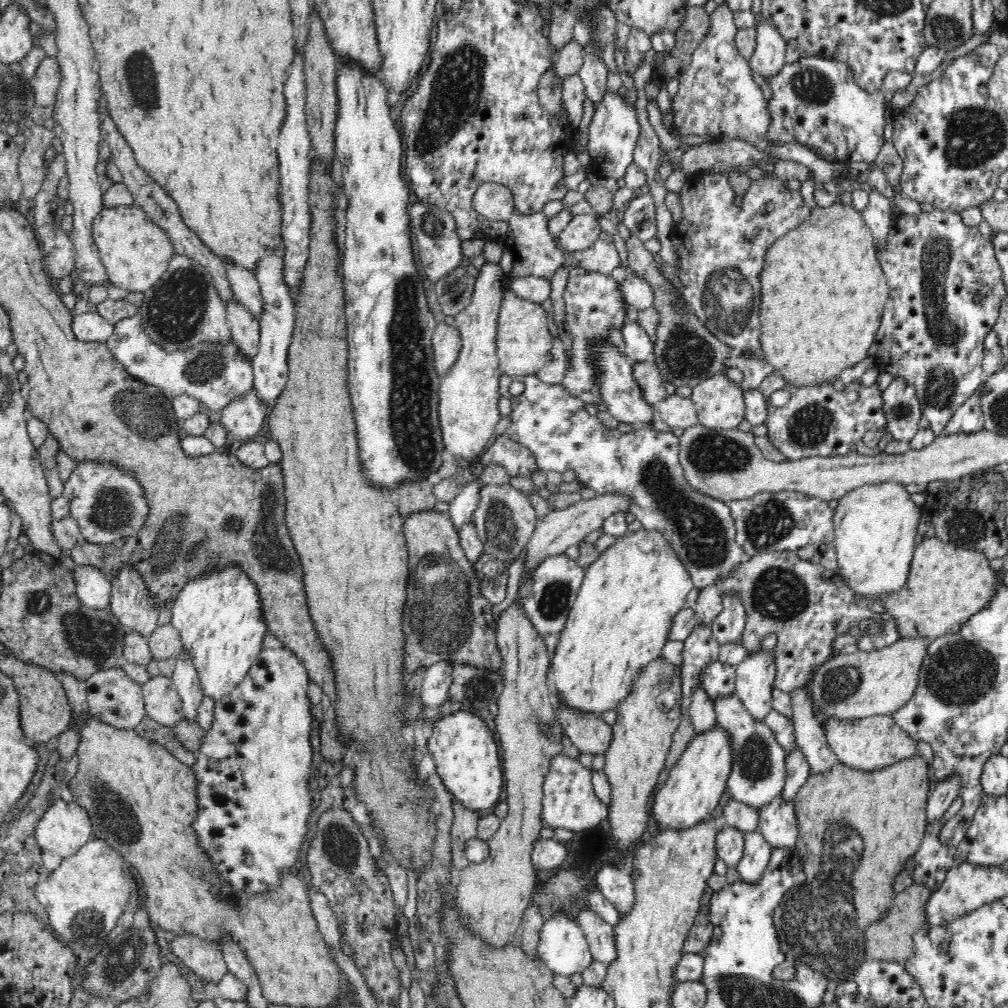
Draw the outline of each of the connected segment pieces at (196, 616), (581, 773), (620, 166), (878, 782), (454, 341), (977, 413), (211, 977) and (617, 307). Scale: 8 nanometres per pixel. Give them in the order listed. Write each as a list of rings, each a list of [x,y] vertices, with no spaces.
[[[232,565],[214,572],[200,572],[201,576],[190,580],[168,607],[171,608],[170,623],[180,633],[181,648],[189,654],[196,667],[203,693],[216,702],[218,698],[228,696],[230,690],[246,678],[248,670],[262,650],[262,638],[268,627],[262,616],[261,598],[256,584],[246,576],[244,568]]]
[[[565,754],[552,758],[550,771],[542,784],[542,822],[544,827],[563,828],[572,832],[595,828],[608,817],[608,807],[604,805],[592,787],[592,770],[581,765],[578,759]]]
[[[606,92],[603,94],[588,127],[587,150],[592,158],[589,169],[601,177],[615,178],[616,180],[624,178],[627,167],[633,164],[633,154],[640,131],[634,105],[617,93]]]
[[[921,754],[917,757],[901,760],[896,764],[887,766],[884,770],[878,770],[878,772],[858,771],[855,768],[838,762],[828,774],[811,774],[808,780],[800,787],[792,802],[794,802],[794,813],[796,813],[799,832],[795,846],[798,849],[798,853],[803,856],[802,863],[804,863],[806,880],[784,894],[784,900],[780,900],[780,906],[776,908],[772,916],[772,922],[774,923],[774,927],[776,927],[778,939],[780,939],[780,947],[782,947],[784,955],[786,955],[786,960],[775,969],[773,973],[774,977],[778,977],[779,980],[786,980],[787,982],[792,980],[792,977],[796,974],[795,964],[800,961],[806,963],[806,965],[810,965],[812,969],[818,970],[821,974],[826,974],[829,978],[826,991],[831,991],[837,988],[837,982],[841,984],[850,974],[856,972],[856,969],[861,965],[862,961],[866,960],[863,938],[865,928],[868,928],[868,925],[874,921],[881,919],[891,907],[894,895],[896,895],[896,892],[893,892],[892,889],[893,880],[895,876],[898,876],[898,873],[903,871],[907,860],[916,854],[924,838],[927,826],[927,798],[929,792],[932,790],[929,778],[930,774],[932,774],[932,771],[928,768],[928,762]]]
[[[437,323],[432,334],[432,349],[434,349],[434,369],[443,376],[454,366],[462,348],[460,331],[456,326]]]
[[[983,384],[957,409],[952,418],[946,423],[941,436],[950,436],[956,432],[978,432],[985,428],[985,420],[983,419],[983,410],[980,404],[980,395],[983,391]]]
[[[186,934],[175,936],[170,944],[176,958],[205,983],[220,983],[228,973],[226,961],[216,942]]]
[[[575,267],[569,270],[568,280],[564,292],[565,316],[572,346],[565,350],[568,358],[565,358],[566,372],[562,380],[562,386],[572,394],[597,389],[595,380],[595,364],[591,356],[591,346],[609,341],[610,329],[621,328],[625,322],[625,299],[619,285],[610,274],[592,272],[584,268]]]

